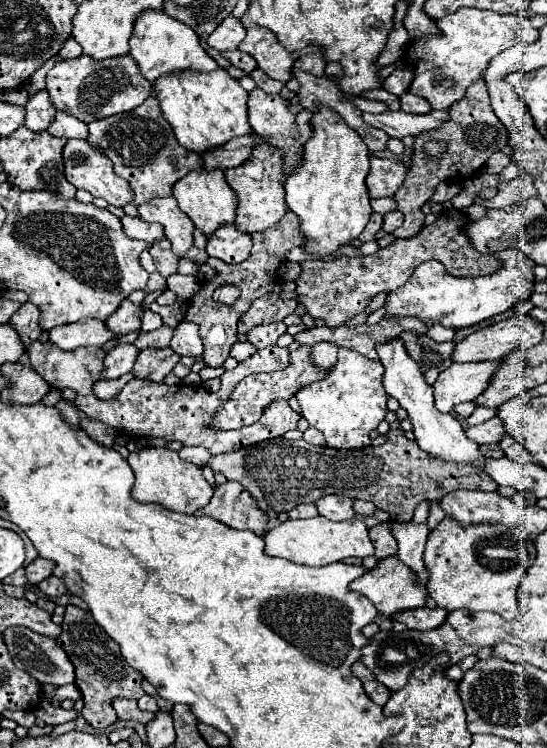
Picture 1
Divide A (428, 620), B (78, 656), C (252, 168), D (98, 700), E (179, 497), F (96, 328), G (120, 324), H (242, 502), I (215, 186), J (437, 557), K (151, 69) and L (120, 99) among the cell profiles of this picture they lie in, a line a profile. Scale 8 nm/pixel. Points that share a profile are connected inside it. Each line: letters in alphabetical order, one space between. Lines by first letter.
A
B D
C
E
F
G
H
I
J
K
L

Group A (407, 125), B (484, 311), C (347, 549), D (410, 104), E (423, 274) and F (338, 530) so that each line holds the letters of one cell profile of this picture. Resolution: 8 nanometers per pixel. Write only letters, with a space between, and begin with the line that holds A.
A
B E
C F
D

